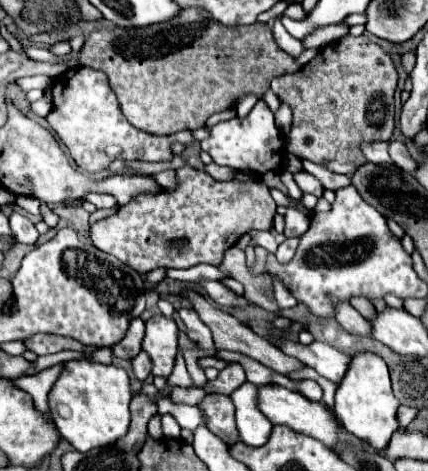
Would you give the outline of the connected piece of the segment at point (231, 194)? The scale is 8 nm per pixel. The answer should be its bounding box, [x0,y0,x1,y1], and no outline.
[89,167,277,275]

